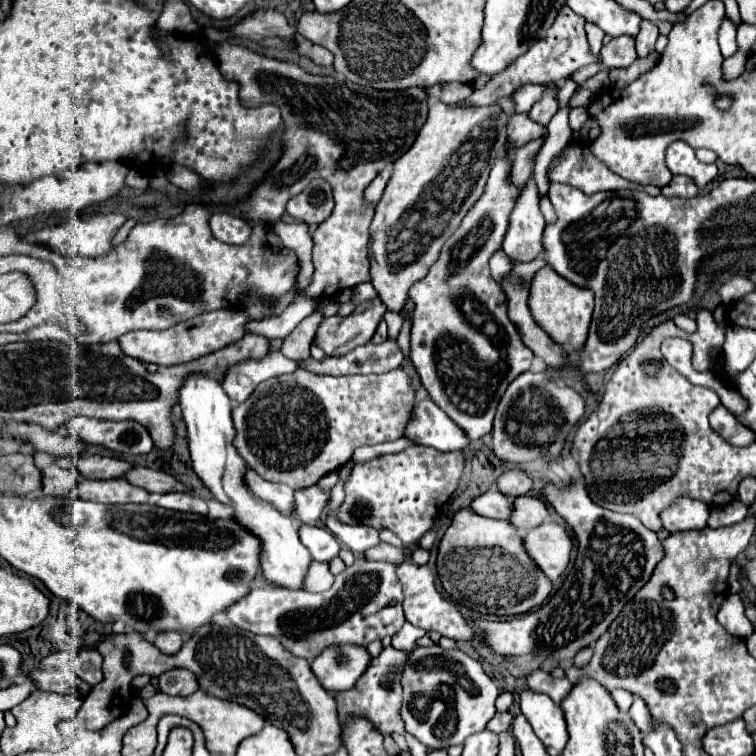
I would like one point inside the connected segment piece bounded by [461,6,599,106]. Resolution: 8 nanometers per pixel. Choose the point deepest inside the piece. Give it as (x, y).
(564, 50)

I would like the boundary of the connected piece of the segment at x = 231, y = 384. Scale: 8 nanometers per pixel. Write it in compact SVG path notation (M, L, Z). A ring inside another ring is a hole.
M275 350L263 358L247 358L231 366L225 372L221 386L233 402L243 402L257 388L257 384L281 374L289 374L295 368L299 368L299 362L285 358L281 350Z

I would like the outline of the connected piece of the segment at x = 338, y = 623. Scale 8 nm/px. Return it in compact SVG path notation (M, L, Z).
M365 560L345 568L345 572L335 578L335 584L321 594L255 582L251 594L247 594L243 602L237 602L237 606L231 606L225 614L237 628L253 634L269 634L277 638L289 654L311 662L329 646L349 642L365 648L373 640L397 634L405 624L401 602L403 592L395 576L395 564Z

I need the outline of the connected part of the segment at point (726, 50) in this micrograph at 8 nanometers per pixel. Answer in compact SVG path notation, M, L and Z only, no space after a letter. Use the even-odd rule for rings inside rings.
M725 18L723 24L721 24L721 30L719 30L719 46L721 46L721 54L723 58L729 58L733 54L737 54L739 46L735 42L735 26Z

